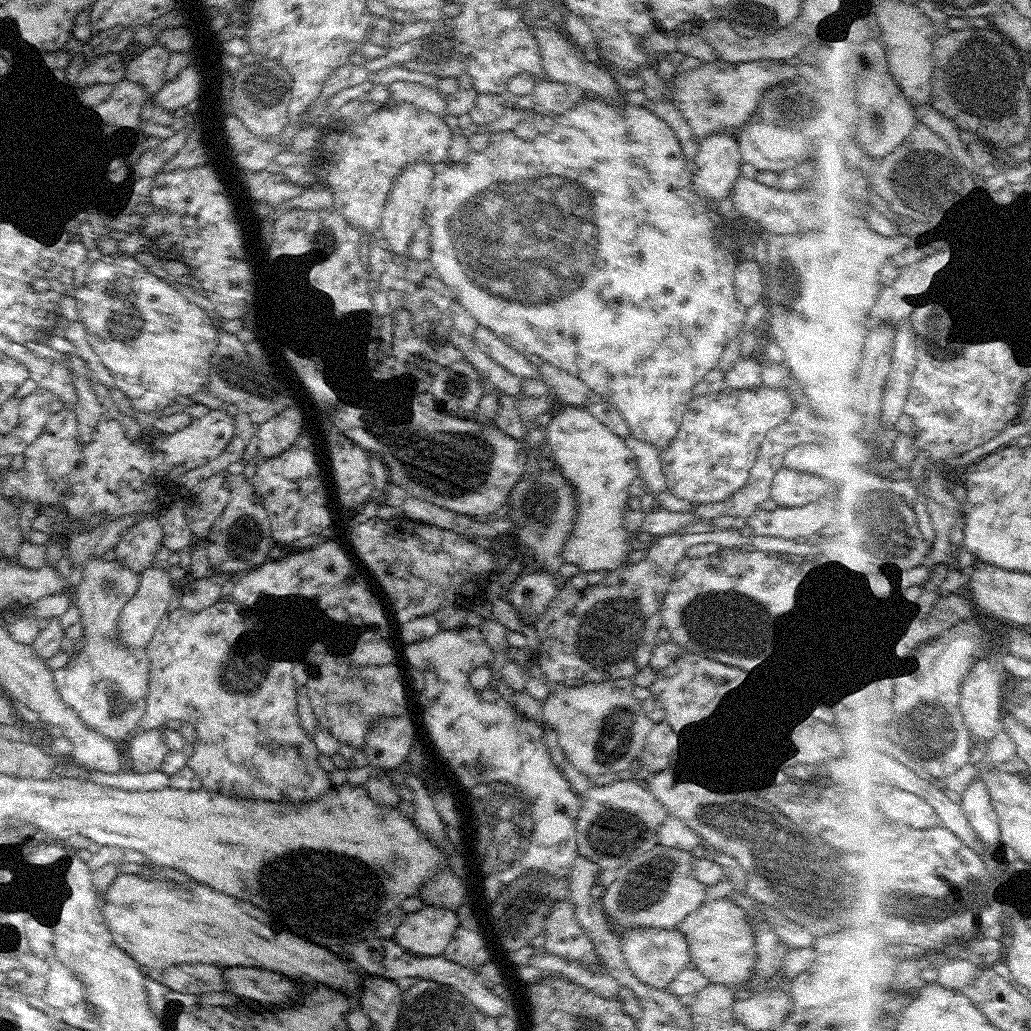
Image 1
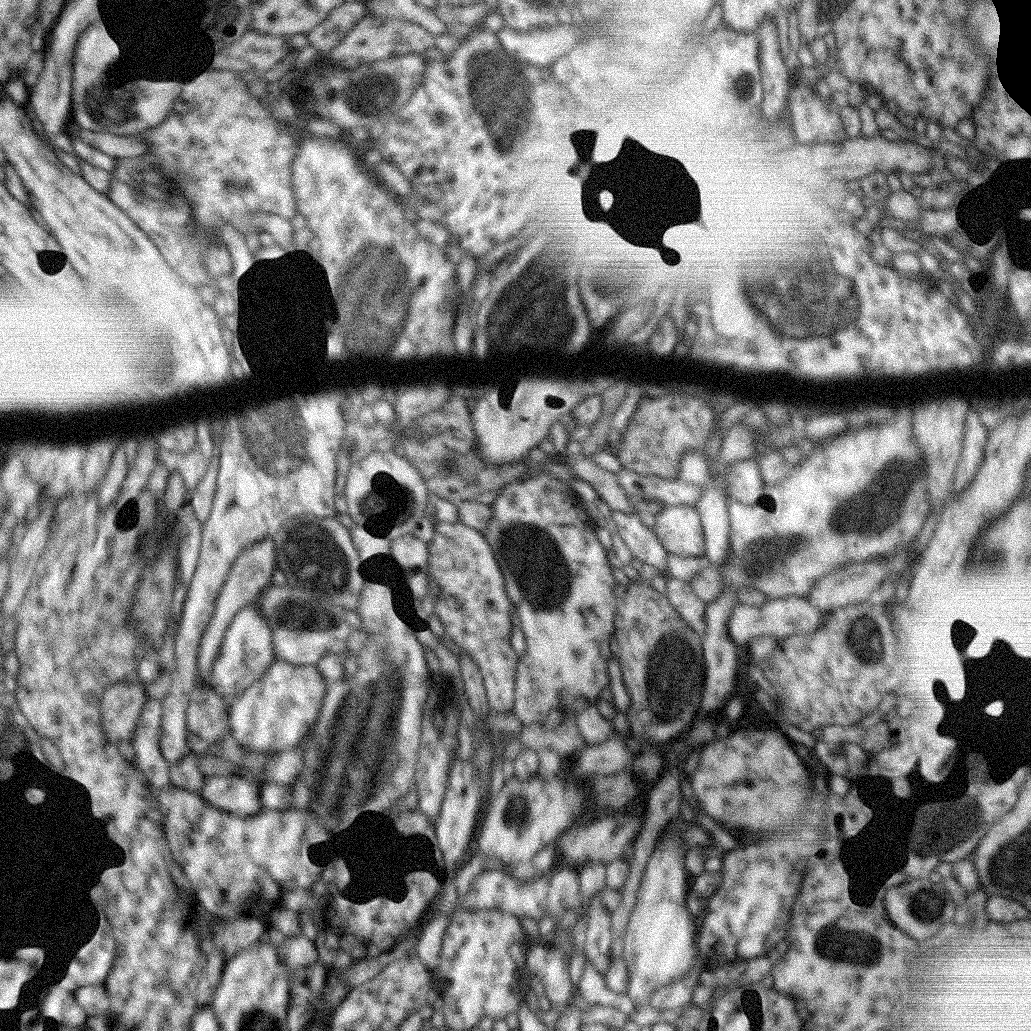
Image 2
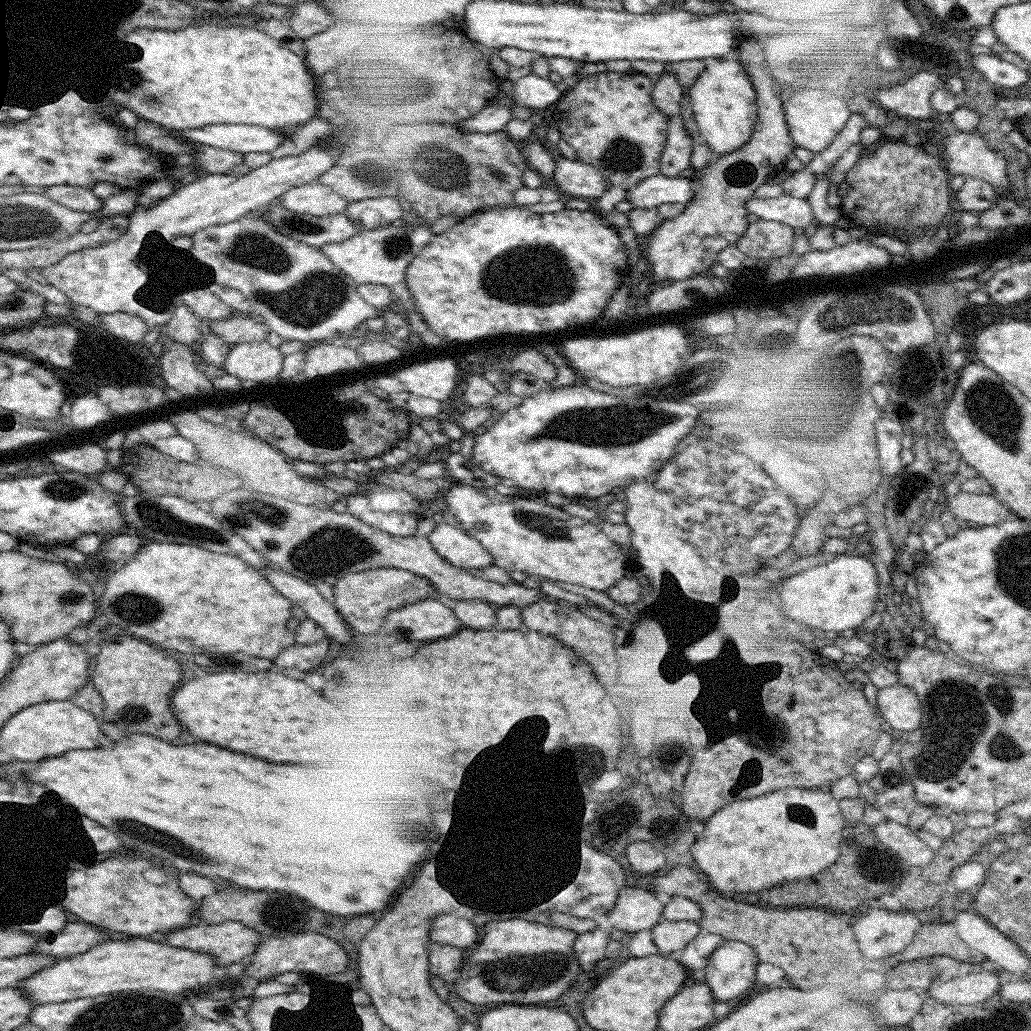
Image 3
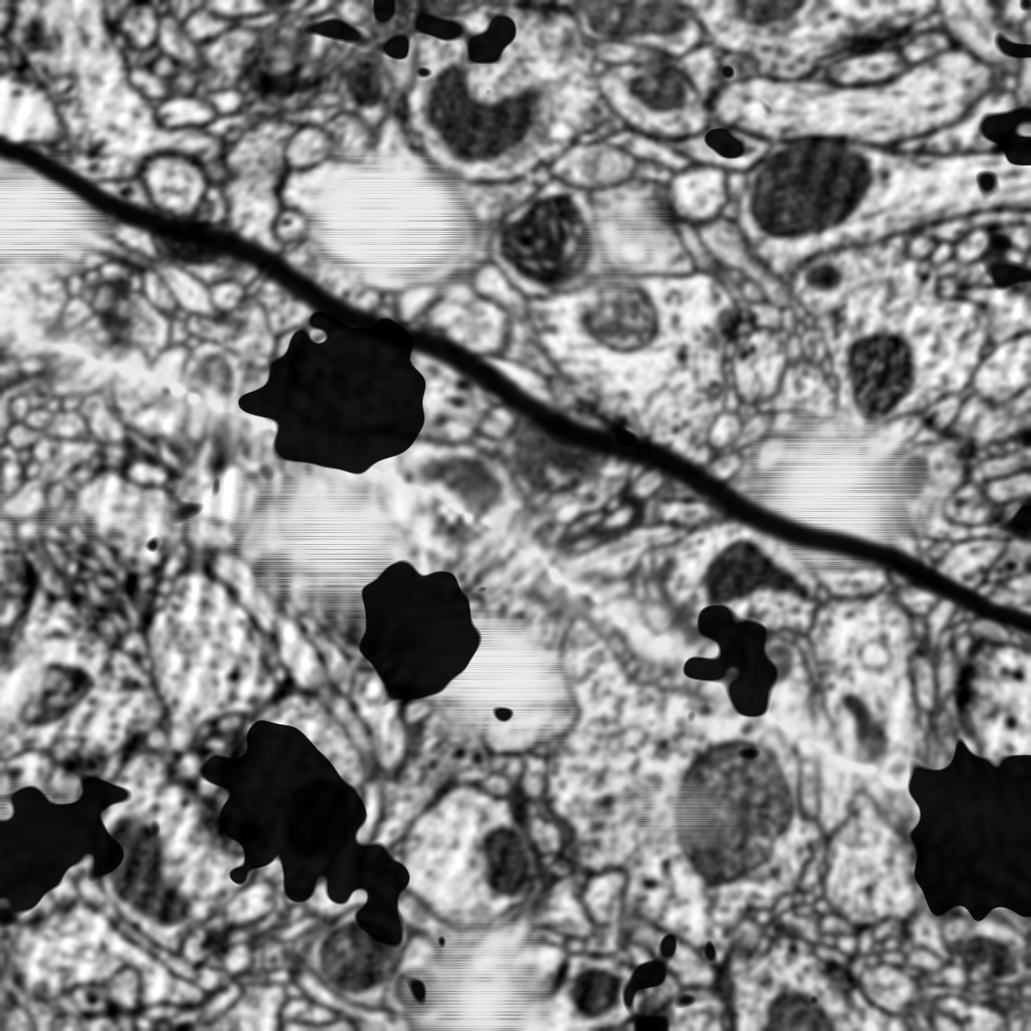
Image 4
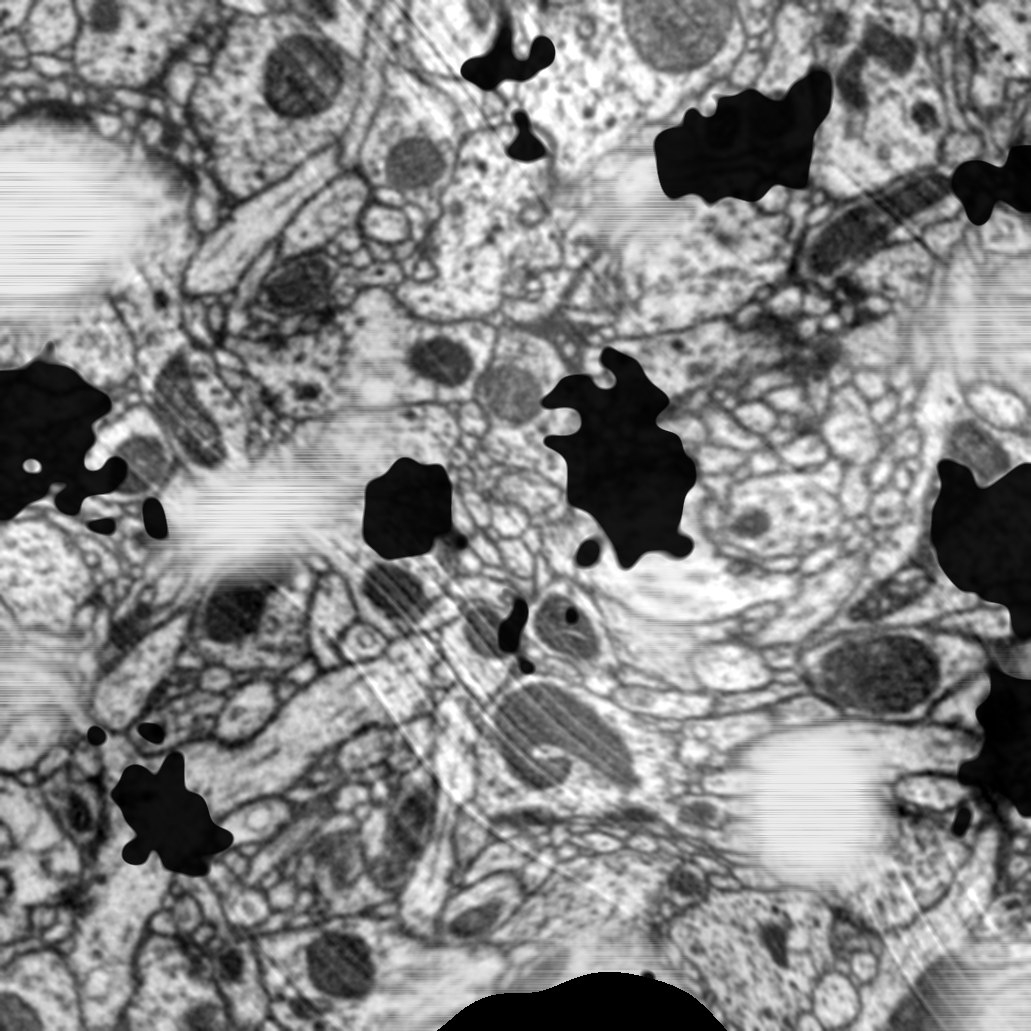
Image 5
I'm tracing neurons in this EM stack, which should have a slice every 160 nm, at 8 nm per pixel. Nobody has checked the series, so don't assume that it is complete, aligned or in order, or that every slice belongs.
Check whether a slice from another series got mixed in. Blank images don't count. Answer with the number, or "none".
3

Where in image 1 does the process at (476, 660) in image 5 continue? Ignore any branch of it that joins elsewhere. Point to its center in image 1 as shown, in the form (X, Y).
(652, 890)

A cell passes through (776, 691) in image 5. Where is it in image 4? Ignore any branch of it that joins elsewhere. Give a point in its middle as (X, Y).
(642, 147)

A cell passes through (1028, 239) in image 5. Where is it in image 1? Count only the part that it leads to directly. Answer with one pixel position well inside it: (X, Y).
(109, 474)

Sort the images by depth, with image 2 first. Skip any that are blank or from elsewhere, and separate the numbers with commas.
2, 1, 4, 5

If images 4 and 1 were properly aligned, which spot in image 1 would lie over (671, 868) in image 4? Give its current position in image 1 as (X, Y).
(620, 215)

